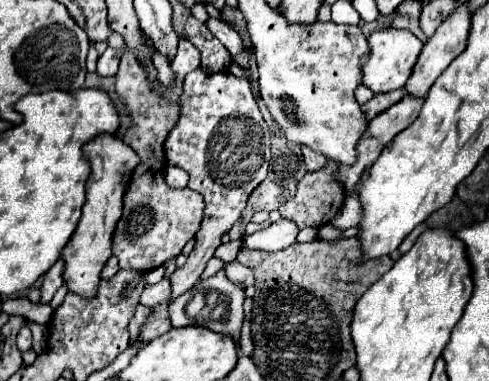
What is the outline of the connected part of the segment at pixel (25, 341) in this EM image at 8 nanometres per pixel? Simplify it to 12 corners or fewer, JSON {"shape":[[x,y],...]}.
{"shape":[[23,326],[17,334],[19,352],[31,348],[31,330]]}

